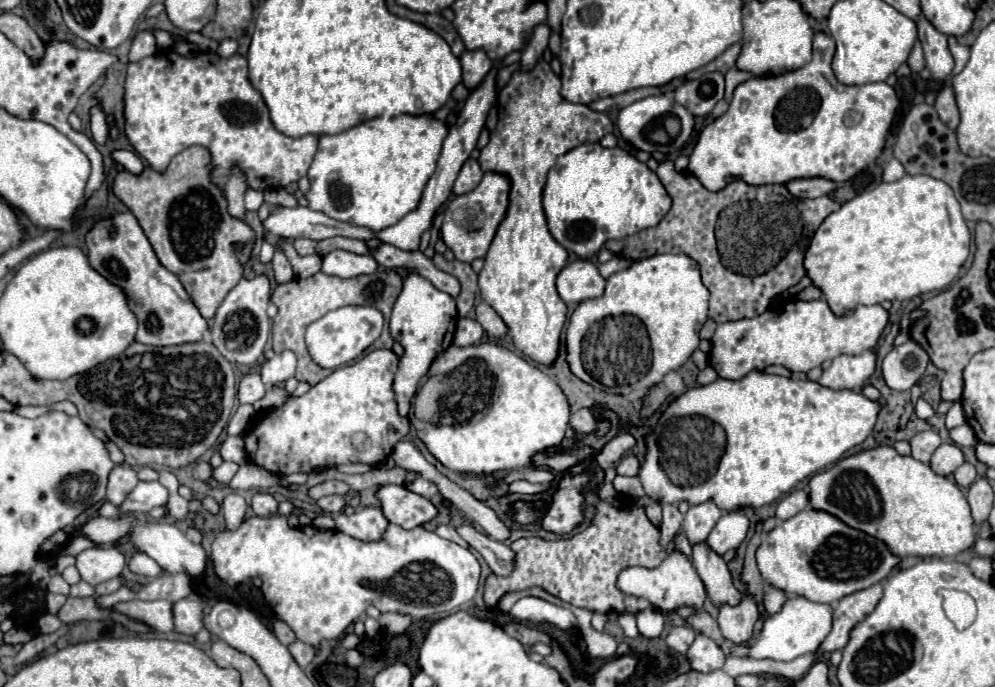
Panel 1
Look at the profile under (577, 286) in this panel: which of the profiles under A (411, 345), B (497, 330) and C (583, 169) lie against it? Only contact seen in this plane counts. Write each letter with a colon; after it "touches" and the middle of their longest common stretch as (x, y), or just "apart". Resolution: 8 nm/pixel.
A: apart
B: apart
C: touches (585, 259)

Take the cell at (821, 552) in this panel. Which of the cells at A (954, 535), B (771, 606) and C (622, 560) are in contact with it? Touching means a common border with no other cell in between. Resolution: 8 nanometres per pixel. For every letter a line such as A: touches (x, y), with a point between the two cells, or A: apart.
A: touches (857, 529)
B: touches (778, 589)
C: apart

